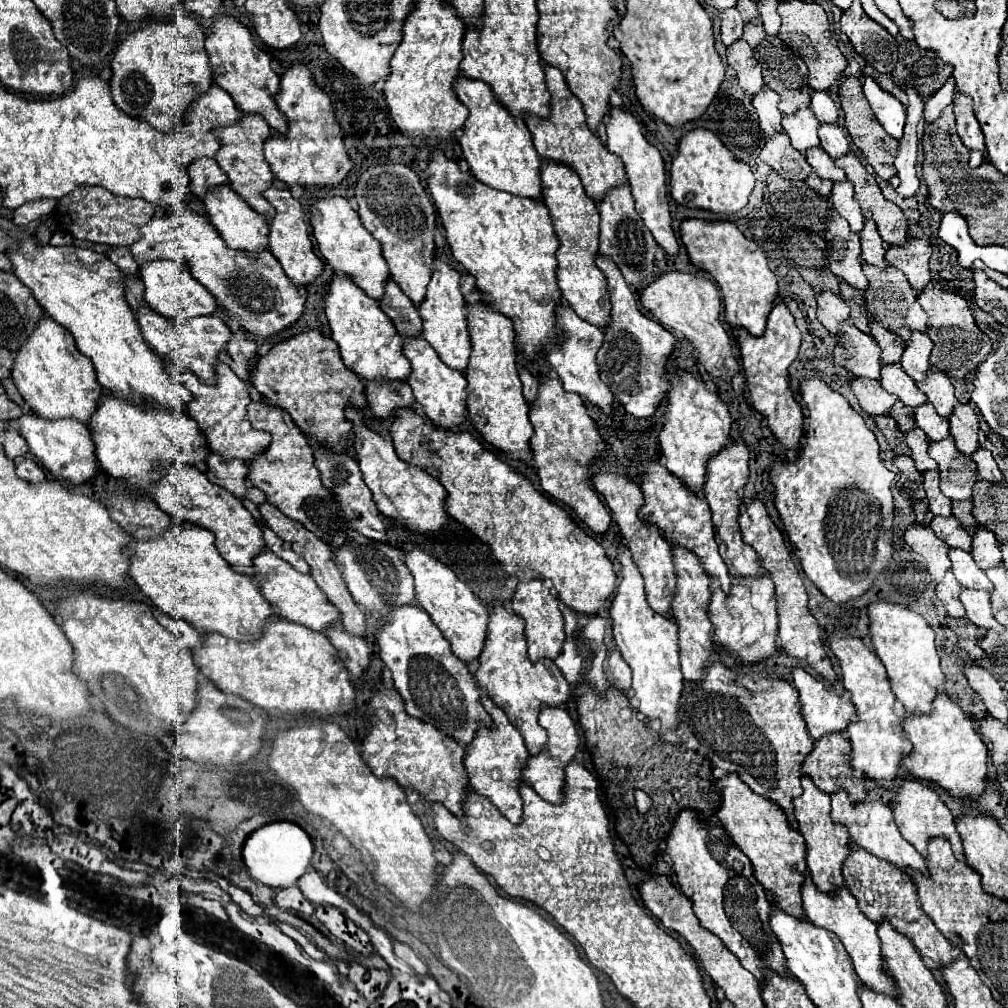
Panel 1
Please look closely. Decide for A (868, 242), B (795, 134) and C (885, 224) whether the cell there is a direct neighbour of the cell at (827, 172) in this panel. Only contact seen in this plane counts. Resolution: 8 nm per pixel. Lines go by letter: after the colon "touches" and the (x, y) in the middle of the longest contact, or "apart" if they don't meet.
A: apart
B: touches (811, 147)
C: touches (841, 168)

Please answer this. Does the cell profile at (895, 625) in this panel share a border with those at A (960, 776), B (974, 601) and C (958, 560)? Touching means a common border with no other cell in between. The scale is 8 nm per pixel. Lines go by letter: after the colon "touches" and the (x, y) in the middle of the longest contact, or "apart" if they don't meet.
A: touches (931, 705)
B: apart
C: apart

